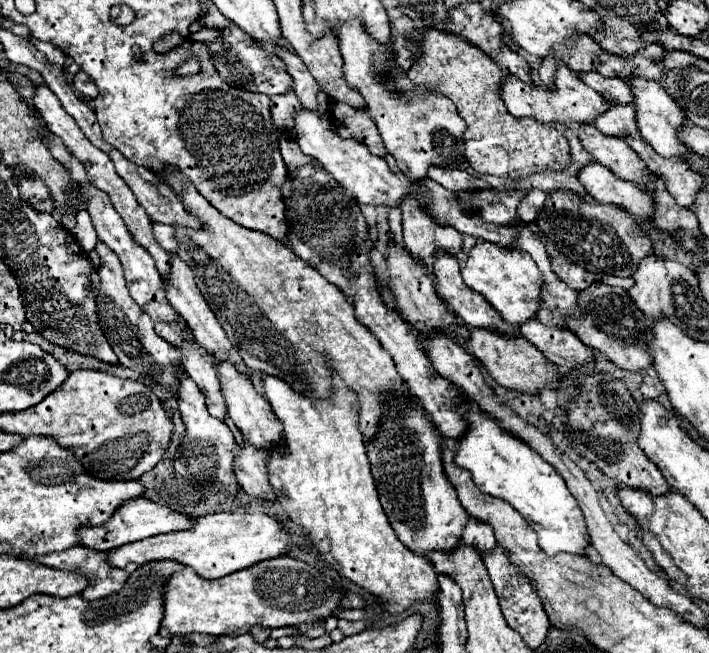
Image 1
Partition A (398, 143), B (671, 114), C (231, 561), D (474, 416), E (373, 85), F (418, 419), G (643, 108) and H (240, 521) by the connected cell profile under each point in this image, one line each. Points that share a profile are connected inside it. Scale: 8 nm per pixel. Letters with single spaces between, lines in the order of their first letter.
A E
B G
C H
D
F

